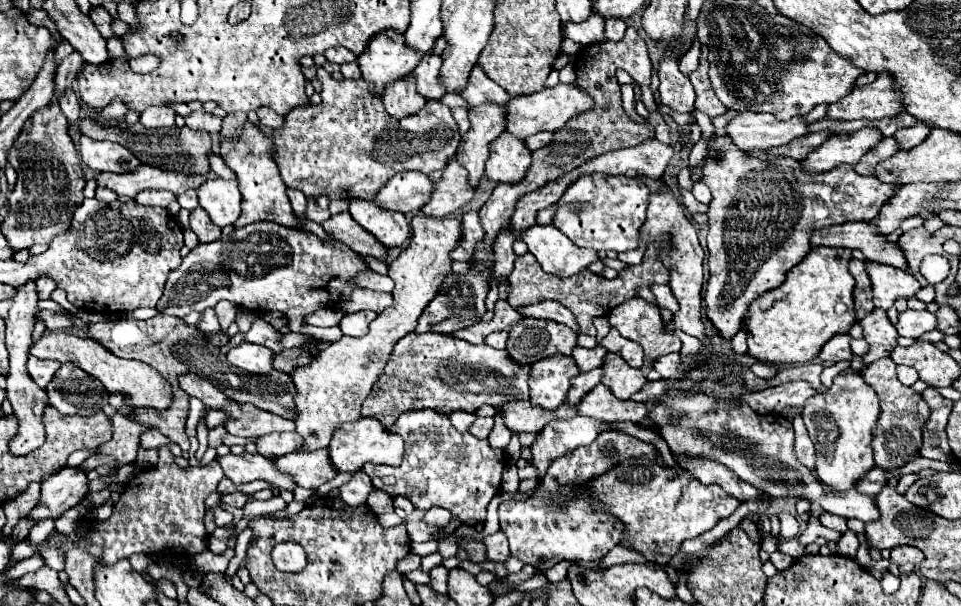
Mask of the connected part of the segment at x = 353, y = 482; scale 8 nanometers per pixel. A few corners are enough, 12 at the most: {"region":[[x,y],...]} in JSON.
{"region":[[363,470],[353,472],[351,480],[339,488],[345,504],[367,502],[373,490]]}

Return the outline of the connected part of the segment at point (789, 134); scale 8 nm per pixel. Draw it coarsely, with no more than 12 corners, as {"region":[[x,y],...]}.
{"region":[[743,112],[727,122],[739,150],[765,150],[801,138],[801,118]]}

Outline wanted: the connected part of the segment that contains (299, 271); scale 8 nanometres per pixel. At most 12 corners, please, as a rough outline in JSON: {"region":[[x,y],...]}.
{"region":[[275,222],[199,244],[157,312],[303,316],[349,298],[349,246]]}

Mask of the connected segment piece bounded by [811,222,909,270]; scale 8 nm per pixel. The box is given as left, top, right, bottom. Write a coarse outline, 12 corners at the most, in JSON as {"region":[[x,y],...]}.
{"region":[[873,222],[813,230],[811,246],[859,248],[867,260],[907,268]]}

